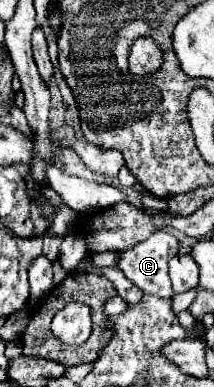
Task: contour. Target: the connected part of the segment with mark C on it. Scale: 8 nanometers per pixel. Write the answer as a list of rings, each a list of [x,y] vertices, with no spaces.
[[[155,231],[149,239],[121,253],[119,269],[145,295],[173,297],[169,283],[169,259],[179,253],[179,241],[163,231]]]

